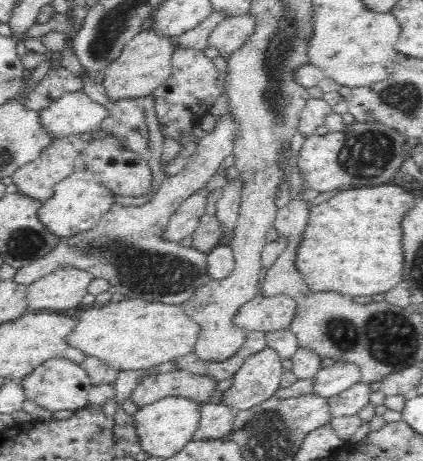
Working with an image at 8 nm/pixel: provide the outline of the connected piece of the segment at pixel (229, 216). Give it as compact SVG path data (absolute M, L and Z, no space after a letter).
M239 176L235 181L228 182L226 186L221 188L221 196L216 202L215 217L219 223L223 224L223 237L220 239L220 243L223 245L230 245L234 227L237 227L238 224L243 183Z

